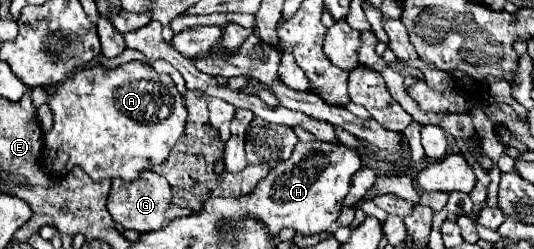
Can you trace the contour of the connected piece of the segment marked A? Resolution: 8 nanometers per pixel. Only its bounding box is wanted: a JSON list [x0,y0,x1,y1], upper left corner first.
[45,62,187,182]

